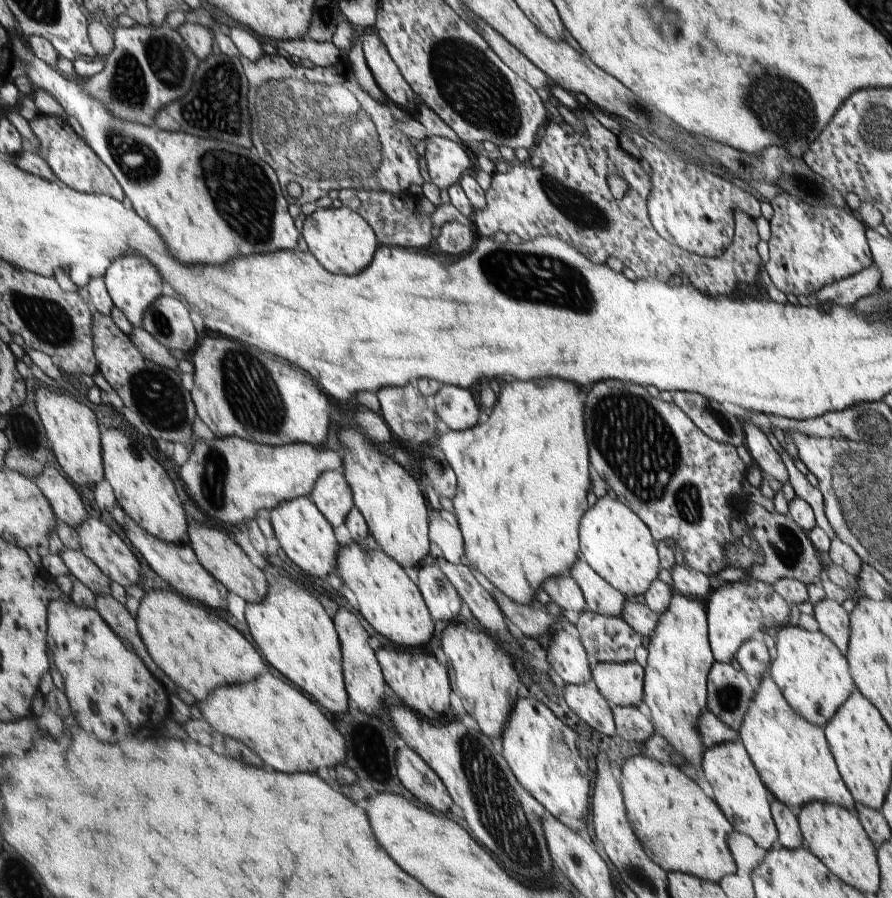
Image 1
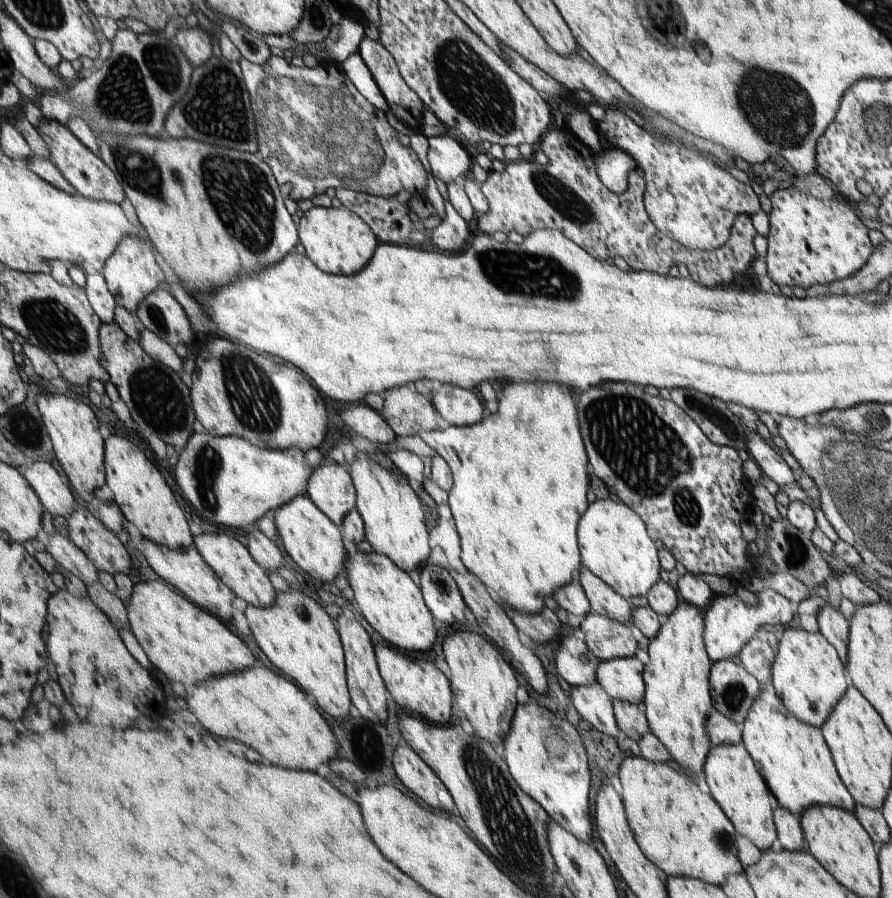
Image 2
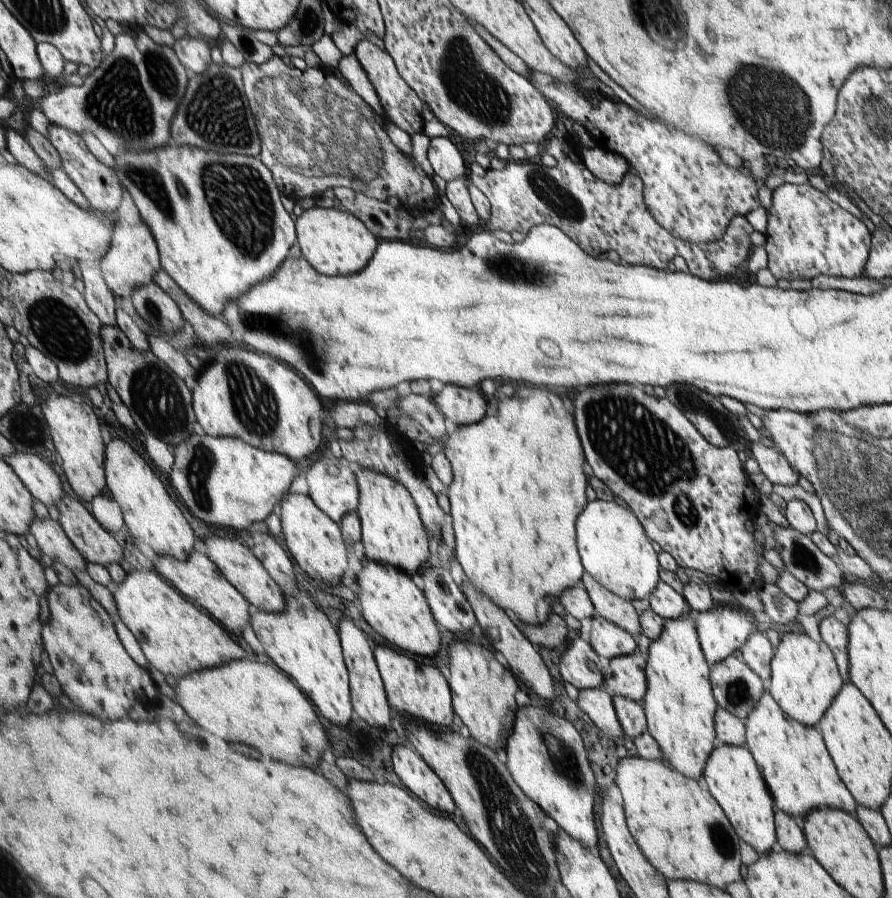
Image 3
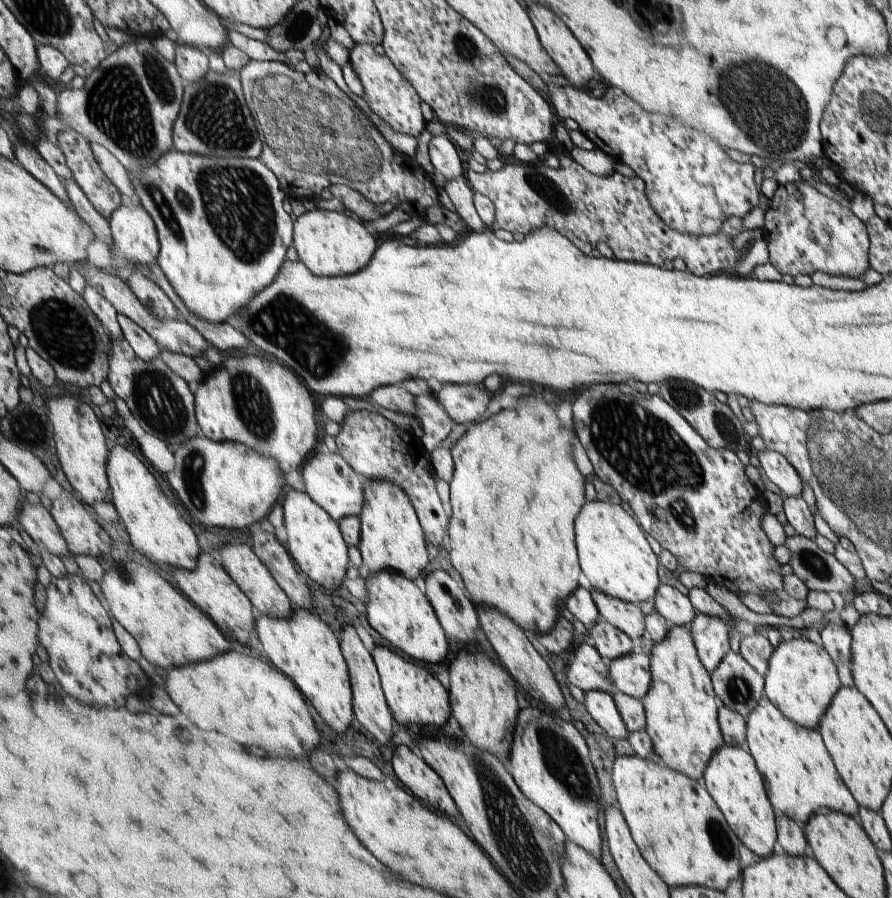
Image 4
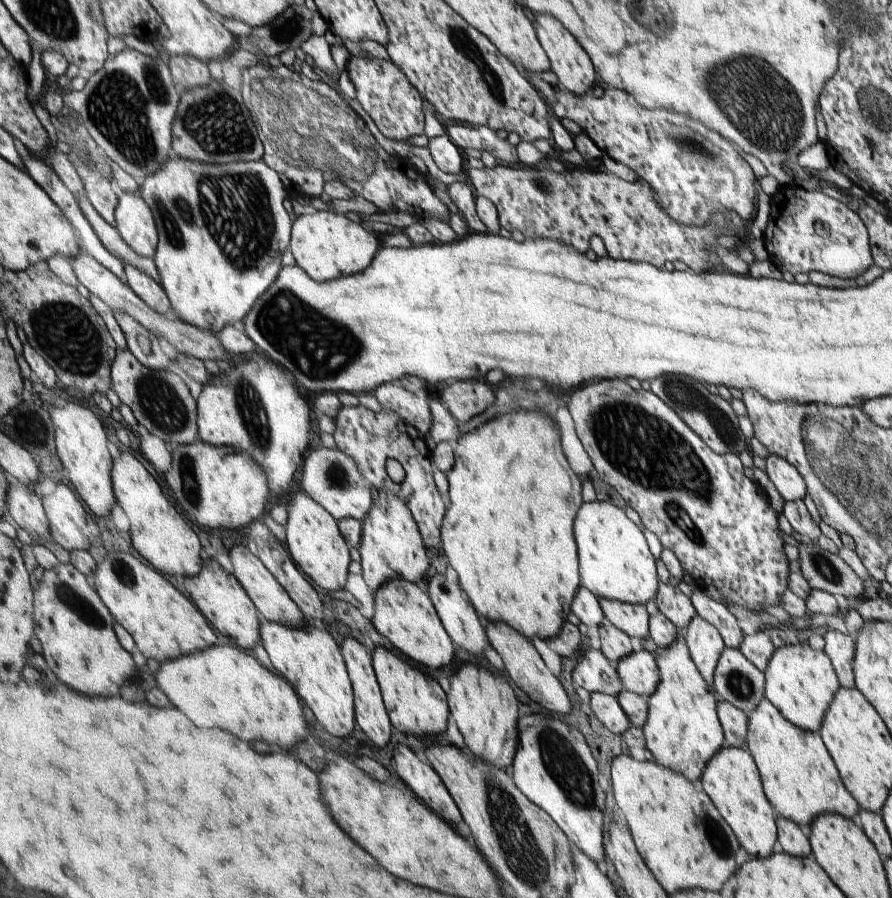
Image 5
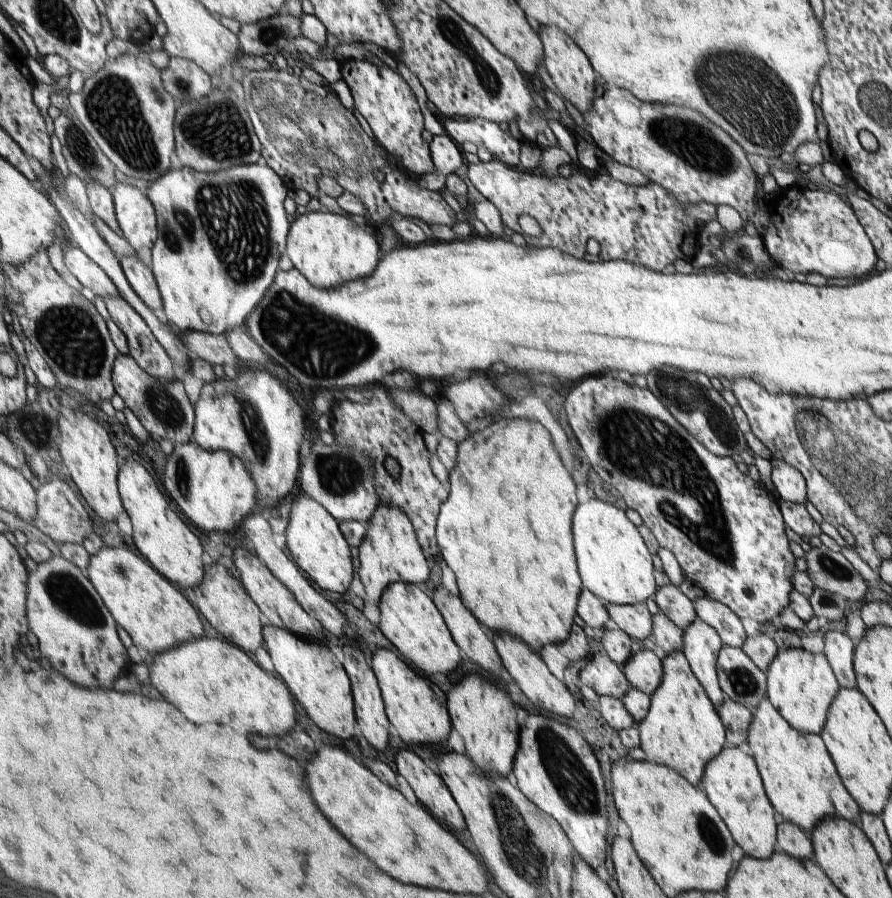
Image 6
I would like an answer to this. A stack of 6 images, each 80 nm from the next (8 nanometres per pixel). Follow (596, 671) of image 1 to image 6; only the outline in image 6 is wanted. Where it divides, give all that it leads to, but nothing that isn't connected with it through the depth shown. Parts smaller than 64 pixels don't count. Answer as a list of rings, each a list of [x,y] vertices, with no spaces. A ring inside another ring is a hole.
[[[645,648],[632,654],[621,669],[628,682],[648,696],[654,694],[663,677],[662,661],[653,651]]]

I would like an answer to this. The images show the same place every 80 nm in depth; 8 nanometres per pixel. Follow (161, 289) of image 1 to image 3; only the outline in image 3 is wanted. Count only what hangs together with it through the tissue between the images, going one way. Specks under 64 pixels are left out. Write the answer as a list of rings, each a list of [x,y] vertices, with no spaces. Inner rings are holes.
[[[119,217],[116,218],[114,241],[104,257],[100,269],[107,288],[112,295],[116,294],[118,296],[118,301],[132,297],[134,288],[153,282],[154,274],[161,270],[162,267],[157,240],[154,239],[152,232],[150,232],[148,224],[140,220],[138,224],[132,225]]]

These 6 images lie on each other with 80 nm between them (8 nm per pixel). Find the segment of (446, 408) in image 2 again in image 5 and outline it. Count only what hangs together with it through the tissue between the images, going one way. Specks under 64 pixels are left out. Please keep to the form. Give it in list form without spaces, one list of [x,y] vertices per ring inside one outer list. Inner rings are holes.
[[[476,380],[451,381],[442,390],[441,399],[457,422],[468,422],[480,416],[494,401],[494,391]]]

